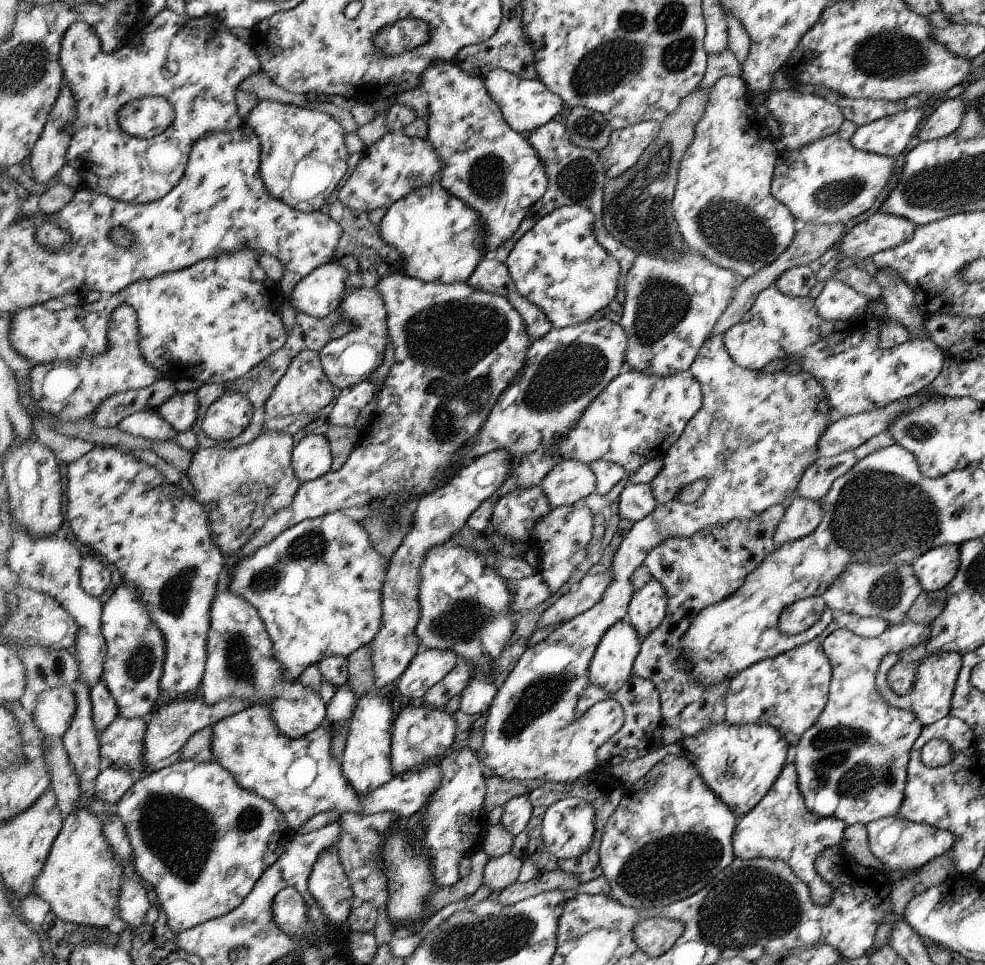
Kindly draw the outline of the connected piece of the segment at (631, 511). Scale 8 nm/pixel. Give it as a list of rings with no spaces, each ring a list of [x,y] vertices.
[[[629,482],[619,497],[620,519],[636,523],[646,518],[656,504],[650,484]]]

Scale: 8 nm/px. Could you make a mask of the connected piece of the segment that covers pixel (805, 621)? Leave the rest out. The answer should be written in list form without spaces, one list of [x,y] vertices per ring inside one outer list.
[[[822,596],[804,598],[791,606],[786,606],[786,609],[782,610],[778,630],[781,630],[782,634],[801,634],[818,622],[826,608],[827,605]]]

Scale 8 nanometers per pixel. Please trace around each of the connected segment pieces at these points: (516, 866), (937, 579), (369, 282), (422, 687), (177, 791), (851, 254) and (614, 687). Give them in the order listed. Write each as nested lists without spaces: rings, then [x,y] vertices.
[[[511,852],[498,858],[489,858],[483,872],[483,884],[488,886],[492,893],[504,890],[517,882],[522,864],[523,860],[516,858]]]
[[[944,544],[928,550],[912,564],[923,592],[933,592],[947,587],[957,577],[961,565],[961,546]]]
[[[336,200],[330,206],[328,213],[330,218],[340,224],[344,233],[341,235],[341,241],[338,242],[337,251],[333,255],[333,261],[340,264],[342,268],[346,268],[346,284],[344,284],[344,293],[354,288],[377,288],[378,283],[386,276],[386,274],[396,274],[403,272],[404,260],[400,256],[400,252],[396,250],[396,246],[390,246],[380,238],[378,231],[379,224],[373,224],[368,220],[368,213],[357,213],[350,206],[342,204],[340,200]]]
[[[427,649],[417,653],[396,685],[396,692],[406,698],[421,698],[438,685],[459,661],[452,650]]]
[[[178,760],[177,763],[167,768],[162,768],[158,772],[154,771],[147,776],[138,778],[136,786],[120,800],[117,806],[119,816],[126,824],[126,832],[130,836],[135,851],[136,870],[142,878],[154,886],[155,900],[166,911],[168,924],[171,929],[170,934],[175,937],[210,920],[231,914],[238,906],[241,906],[242,902],[253,893],[257,883],[268,872],[270,866],[273,866],[281,859],[281,855],[285,853],[285,848],[296,837],[295,831],[286,823],[280,808],[270,802],[270,800],[266,800],[266,798],[262,798],[262,796],[238,786],[238,780],[234,780],[234,772],[224,768],[216,760],[204,762],[204,764],[194,760]]]
[[[878,212],[866,222],[856,224],[848,234],[844,233],[838,248],[841,258],[859,262],[879,252],[891,250],[909,241],[917,232],[917,225],[908,218]]]
[[[616,622],[606,630],[592,665],[589,667],[589,682],[606,692],[619,692],[630,679],[632,664],[637,661],[640,642],[632,624]]]

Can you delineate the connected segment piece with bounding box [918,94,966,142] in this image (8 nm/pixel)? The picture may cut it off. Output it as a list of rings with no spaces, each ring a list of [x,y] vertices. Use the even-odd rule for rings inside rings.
[[[960,94],[956,98],[946,100],[946,102],[938,106],[928,116],[928,120],[924,122],[918,138],[922,142],[927,142],[944,138],[944,136],[956,132],[961,126],[962,118],[966,116],[966,104],[964,102],[966,100]]]

